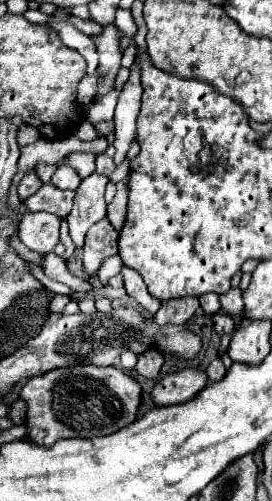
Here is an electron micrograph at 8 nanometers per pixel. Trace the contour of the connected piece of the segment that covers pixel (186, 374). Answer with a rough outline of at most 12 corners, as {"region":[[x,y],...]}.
{"region":[[183,369],[155,383],[155,405],[193,399],[207,385],[199,369]]}

